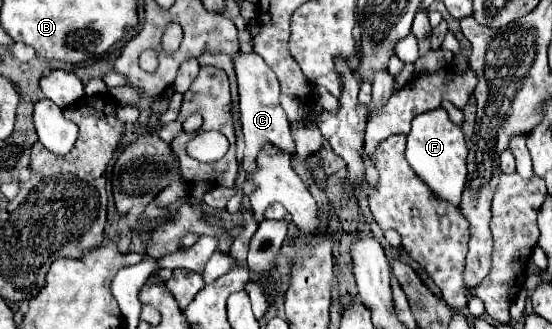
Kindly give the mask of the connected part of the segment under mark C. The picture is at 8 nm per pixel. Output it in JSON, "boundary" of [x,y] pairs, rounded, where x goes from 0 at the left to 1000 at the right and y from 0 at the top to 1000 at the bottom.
{"boundary":[[[429,158],[422,188],[426,188],[426,219],[429,219],[429,249],[433,249],[437,380],[444,422],[440,505],[447,523],[458,523],[462,517],[462,480],[466,480],[476,438],[491,432],[495,444],[502,444],[524,468],[531,462],[534,438],[527,419],[520,353],[505,316],[505,249],[502,249],[502,231],[495,225],[495,213],[462,158],[451,158],[451,164]]]}

